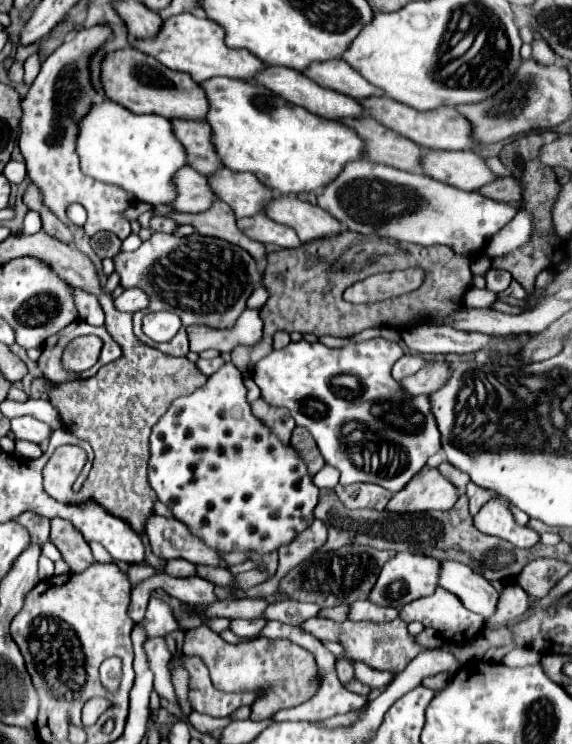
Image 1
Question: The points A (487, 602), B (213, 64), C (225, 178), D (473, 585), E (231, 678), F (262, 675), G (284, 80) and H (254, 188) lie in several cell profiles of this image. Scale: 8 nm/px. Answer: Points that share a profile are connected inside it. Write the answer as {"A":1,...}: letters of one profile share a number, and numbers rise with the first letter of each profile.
{"A":1,"B":2,"C":3,"D":1,"E":4,"F":4,"G":5,"H":3}

